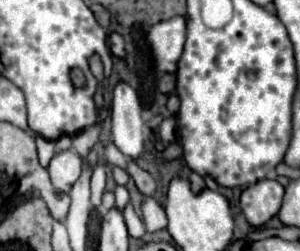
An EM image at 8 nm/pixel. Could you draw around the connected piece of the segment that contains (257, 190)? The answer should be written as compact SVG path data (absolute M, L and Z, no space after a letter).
M260 180L248 186L240 196L240 208L250 226L258 228L278 214L284 198L284 186L276 180Z

